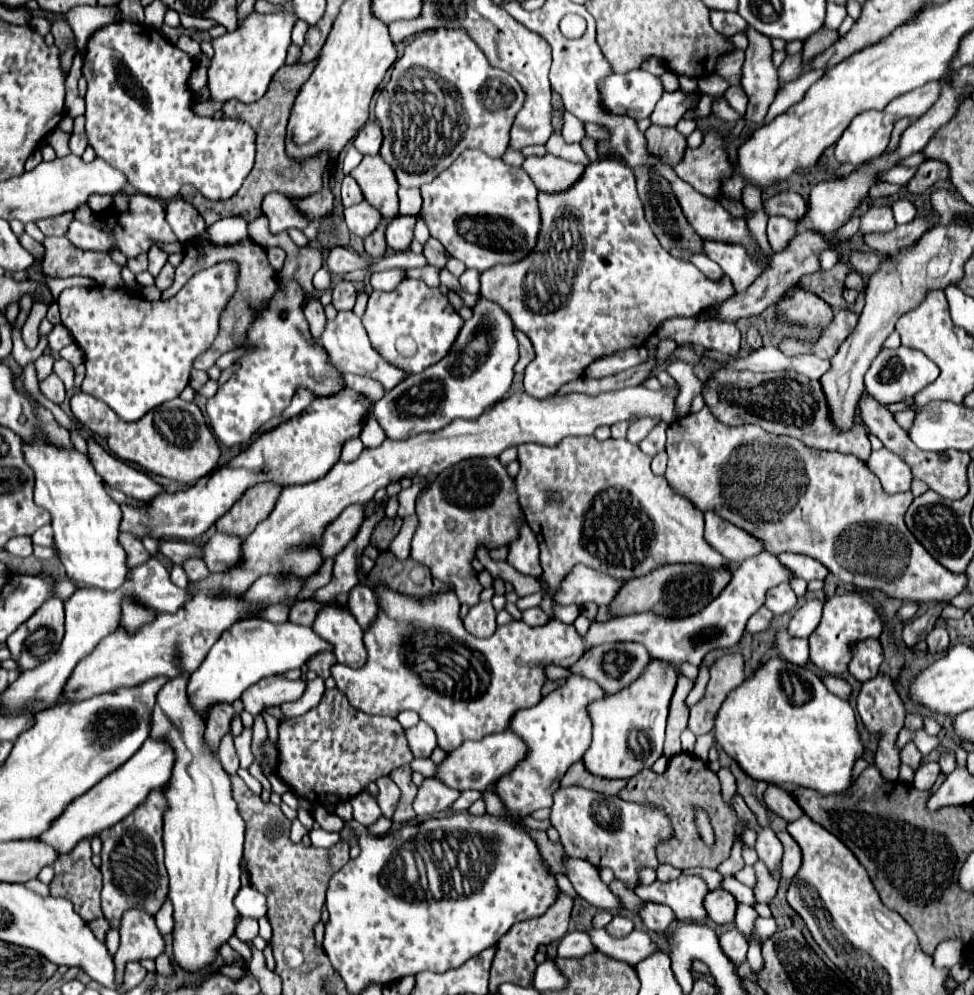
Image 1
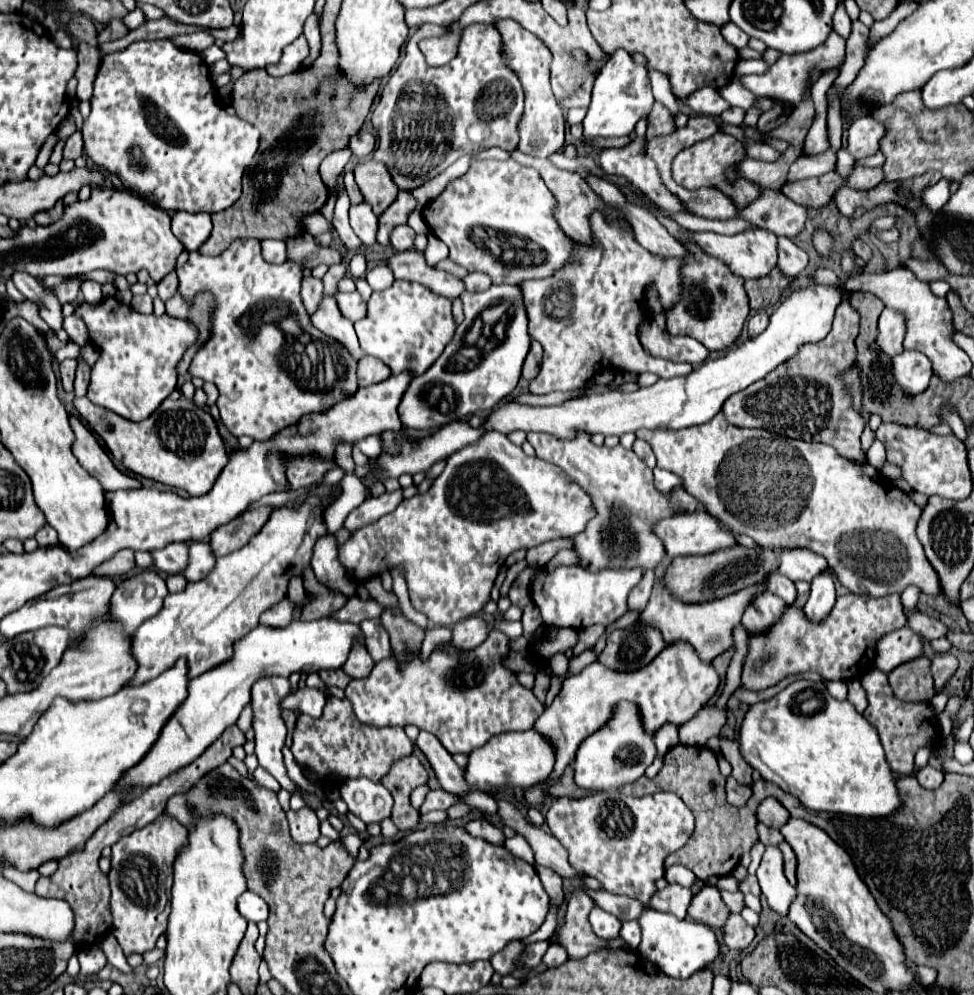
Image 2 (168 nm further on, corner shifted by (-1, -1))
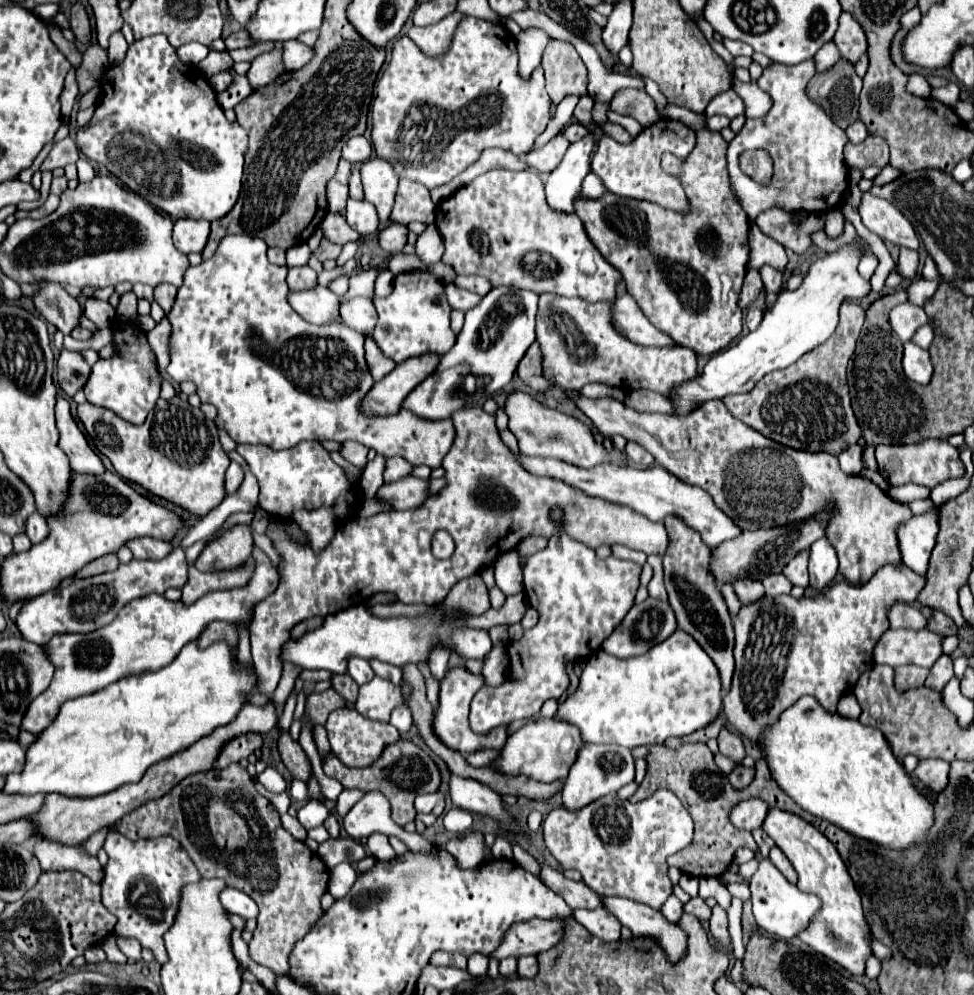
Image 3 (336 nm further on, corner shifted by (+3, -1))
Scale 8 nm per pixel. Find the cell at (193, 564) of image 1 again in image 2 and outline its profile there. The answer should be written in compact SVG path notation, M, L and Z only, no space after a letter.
M169 544L153 552L153 568L161 574L181 574L187 566L187 544Z

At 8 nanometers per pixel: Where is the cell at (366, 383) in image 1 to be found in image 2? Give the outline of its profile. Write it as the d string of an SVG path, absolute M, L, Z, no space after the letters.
M363 358L357 366L357 378L359 378L359 386L371 386L377 382L387 380L387 376L391 374L391 370L387 370L387 366L383 366L383 362L379 362L377 358Z

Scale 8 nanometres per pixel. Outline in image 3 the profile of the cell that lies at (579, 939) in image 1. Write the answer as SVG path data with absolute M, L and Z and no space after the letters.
M534 955L521 956L517 960L517 974L521 978L534 978L539 970L537 958Z

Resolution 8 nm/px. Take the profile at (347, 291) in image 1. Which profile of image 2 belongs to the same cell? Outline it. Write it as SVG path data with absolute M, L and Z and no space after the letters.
M337 292L335 300L337 300L339 310L341 310L341 314L345 318L349 318L353 322L363 318L363 314L365 314L365 300L359 296L359 292L349 292L349 294Z

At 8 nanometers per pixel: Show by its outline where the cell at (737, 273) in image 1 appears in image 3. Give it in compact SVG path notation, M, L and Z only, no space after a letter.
M751 224L749 230L749 268L761 268L763 264L771 264L775 270L785 270L787 265L787 254L781 244L767 238L755 224Z

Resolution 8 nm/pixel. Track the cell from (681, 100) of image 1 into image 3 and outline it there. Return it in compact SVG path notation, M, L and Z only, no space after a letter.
M727 90L723 94L719 94L717 98L713 98L705 110L707 116L715 116L715 114L723 114L729 118L735 116L743 116L745 114L745 104L741 100L741 96L735 90Z

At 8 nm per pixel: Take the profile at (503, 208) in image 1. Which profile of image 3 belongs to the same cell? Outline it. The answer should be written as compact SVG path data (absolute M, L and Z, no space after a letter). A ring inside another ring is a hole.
M491 170L479 178L475 178L469 186L463 186L457 194L453 194L451 198L447 198L445 202L441 202L437 206L437 218L435 218L435 224L439 226L439 232L443 234L443 240L445 240L445 254L441 258L443 264L449 264L457 274L477 274L477 276L485 276L493 286L519 286L519 288L525 288L525 290L531 290L531 292L537 292L537 294L557 294L557 296L567 296L567 298L581 298L581 300L587 300L587 302L611 302L615 296L617 296L617 282L621 280L621 274L619 270L615 270L603 256L601 252L593 246L593 242L589 240L585 228L583 228L583 222L575 216L575 214L555 214L553 210L547 210L547 200L545 200L545 194L543 194L543 182L539 178L539 174L535 172L507 172L507 170ZM585 256L591 256L593 264L589 266L589 270L583 266L583 258Z

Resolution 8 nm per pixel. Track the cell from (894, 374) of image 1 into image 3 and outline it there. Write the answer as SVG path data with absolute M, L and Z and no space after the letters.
M905 342L905 356L903 356L903 370L909 380L917 384L929 384L933 376L933 364L929 358L929 352L925 348L919 348L913 342Z

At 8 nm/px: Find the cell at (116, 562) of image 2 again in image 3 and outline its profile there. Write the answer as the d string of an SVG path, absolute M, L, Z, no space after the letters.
M107 554L107 556L101 556L101 558L89 562L87 566L83 566L75 576L77 576L77 578L85 578L85 576L101 574L101 572L107 572L107 570L115 570L115 566L119 566L117 556L115 556L115 554Z

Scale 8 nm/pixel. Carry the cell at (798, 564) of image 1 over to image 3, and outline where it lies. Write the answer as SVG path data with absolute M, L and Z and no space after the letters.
M805 550L805 552L799 552L799 554L783 568L783 574L789 578L789 582L791 582L793 586L801 586L801 588L807 588L807 586L809 586L807 560L809 560L809 554L807 554L807 550Z

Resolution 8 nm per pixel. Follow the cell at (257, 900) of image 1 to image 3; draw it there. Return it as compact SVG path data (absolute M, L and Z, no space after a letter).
M225 888L219 894L219 900L227 912L239 914L243 918L257 918L257 904L247 894L243 894L235 888Z

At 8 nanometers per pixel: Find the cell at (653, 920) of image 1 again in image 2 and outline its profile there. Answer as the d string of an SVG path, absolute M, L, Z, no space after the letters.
M587 890L587 894L595 900L595 904L611 914L615 914L621 922L623 920L633 920L633 918L639 918L645 910L645 906L635 900L635 898L629 898L629 896L615 896L615 894L609 894L605 890L599 890L599 892L593 892L593 890Z

